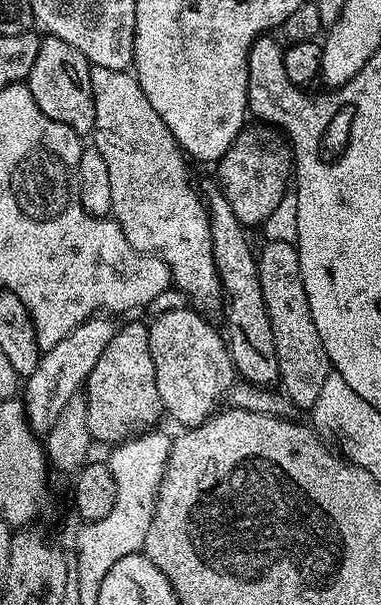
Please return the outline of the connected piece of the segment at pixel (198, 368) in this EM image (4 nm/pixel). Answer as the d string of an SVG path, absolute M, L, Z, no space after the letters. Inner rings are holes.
M185 307L170 308L148 324L148 342L156 366L156 390L160 390L165 415L182 424L183 429L194 428L215 415L218 399L221 396L223 399L236 383L234 363L223 333L219 329L217 332L201 311Z

